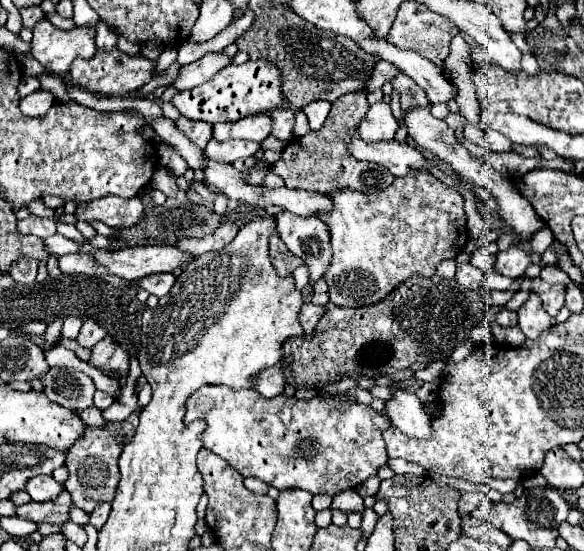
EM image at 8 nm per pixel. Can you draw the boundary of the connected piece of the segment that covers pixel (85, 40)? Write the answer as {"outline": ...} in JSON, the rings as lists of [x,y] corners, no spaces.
{"outline":[[[44,18],[34,28],[34,38],[30,42],[32,56],[50,74],[64,78],[76,58],[92,60],[92,56],[96,54],[94,34],[96,30],[92,26],[76,26],[70,32],[62,32]]]}

